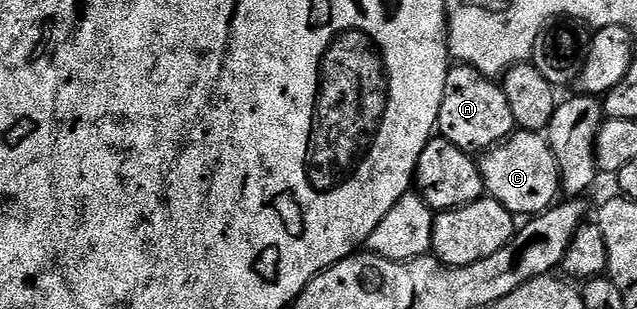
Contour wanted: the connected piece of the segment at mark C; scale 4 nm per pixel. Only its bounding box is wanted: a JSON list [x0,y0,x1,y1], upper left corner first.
[480,131,562,218]

